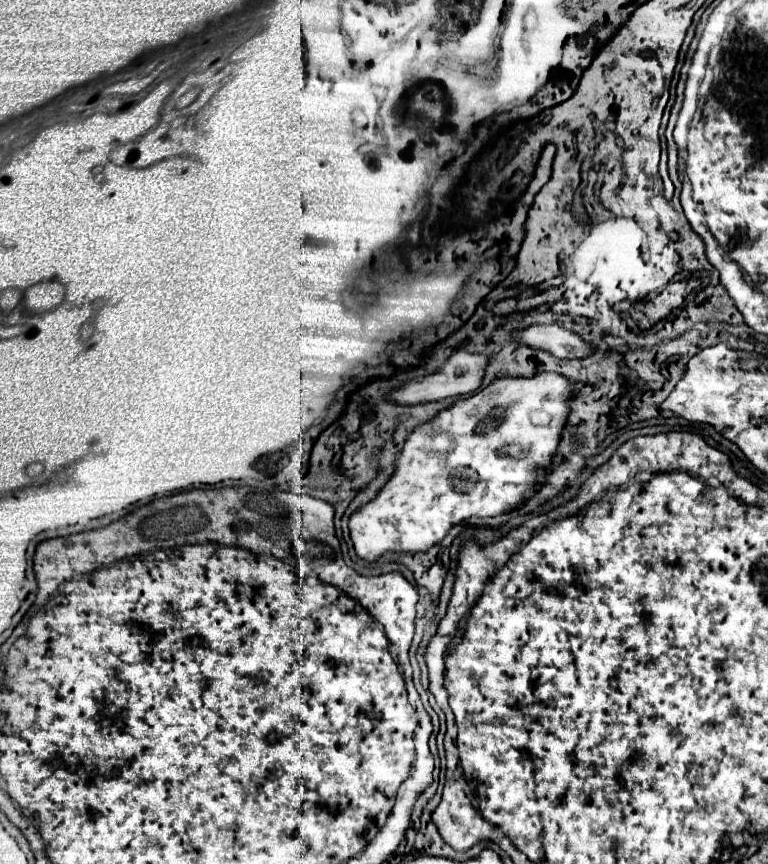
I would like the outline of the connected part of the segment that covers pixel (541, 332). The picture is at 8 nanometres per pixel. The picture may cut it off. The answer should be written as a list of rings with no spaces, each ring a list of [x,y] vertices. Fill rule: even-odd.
[[[529,326],[517,332],[517,338],[531,348],[547,350],[557,358],[581,358],[593,352],[589,342],[561,326]]]

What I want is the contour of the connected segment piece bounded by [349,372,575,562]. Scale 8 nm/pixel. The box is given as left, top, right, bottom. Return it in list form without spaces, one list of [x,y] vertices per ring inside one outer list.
[[[541,372],[533,378],[501,378],[483,392],[455,402],[431,422],[417,426],[405,440],[397,460],[397,470],[375,500],[355,512],[349,520],[355,552],[367,560],[377,560],[383,552],[425,552],[449,532],[451,526],[471,516],[499,516],[523,504],[533,492],[539,470],[549,474],[551,458],[557,450],[563,424],[569,414],[567,400],[575,394],[575,384],[561,374]]]

